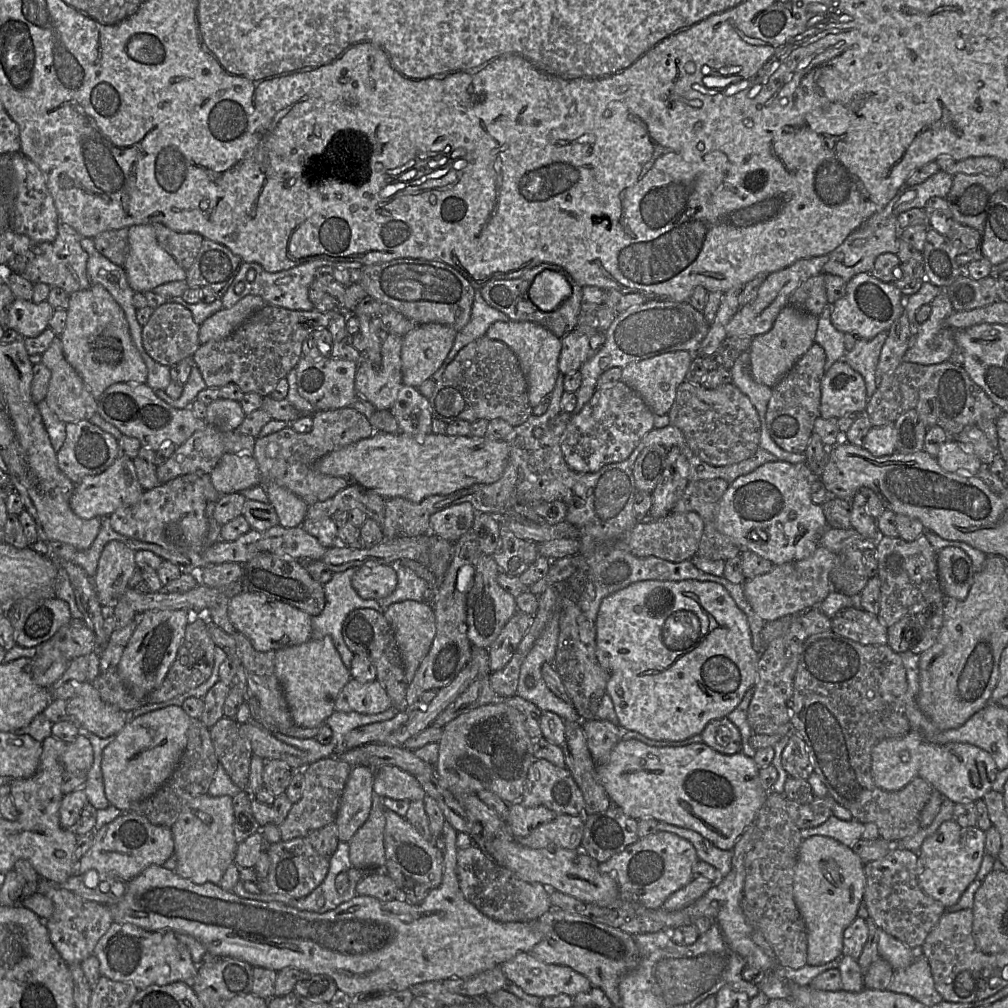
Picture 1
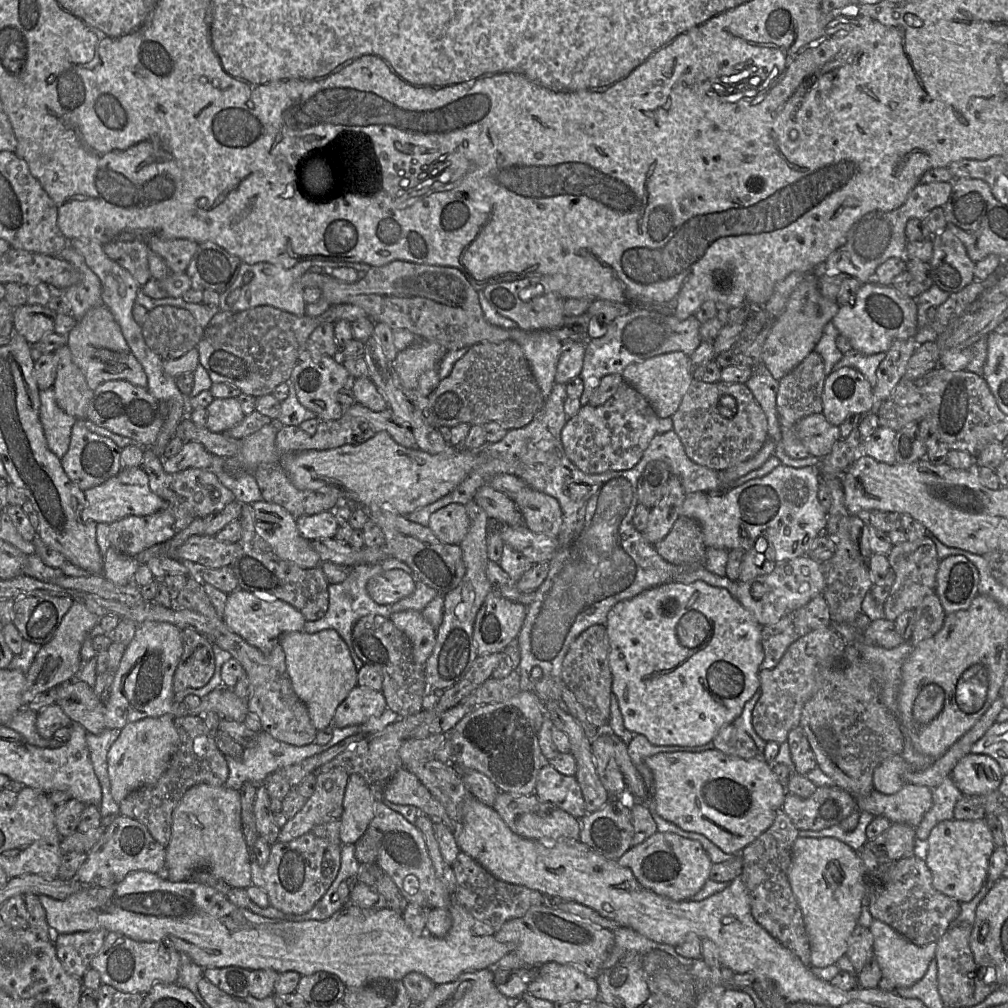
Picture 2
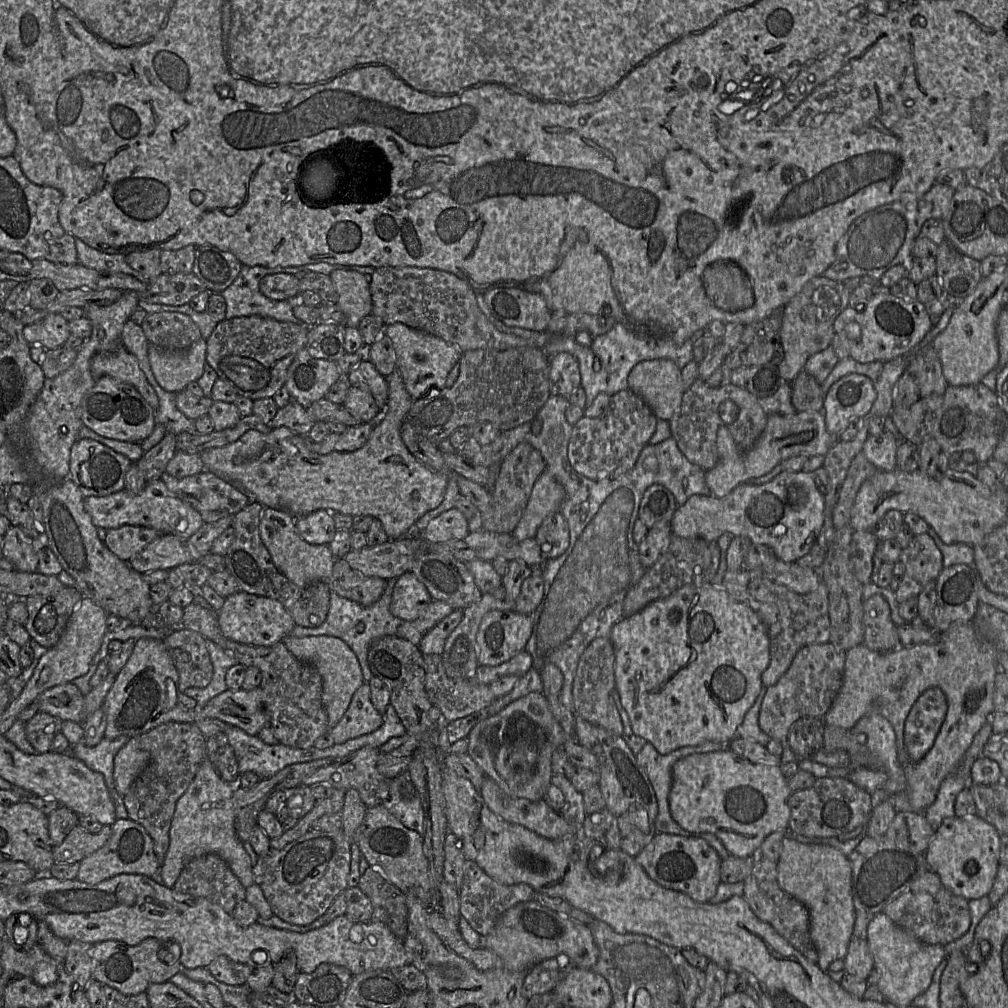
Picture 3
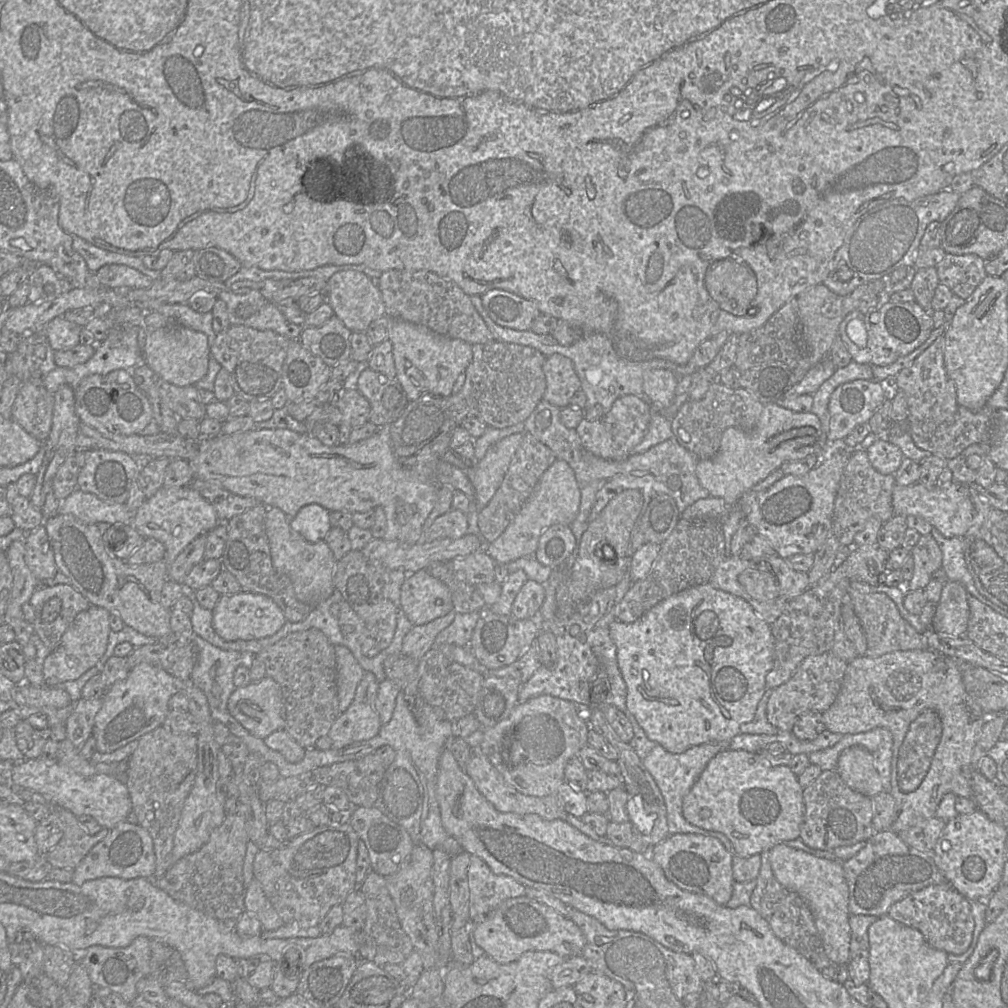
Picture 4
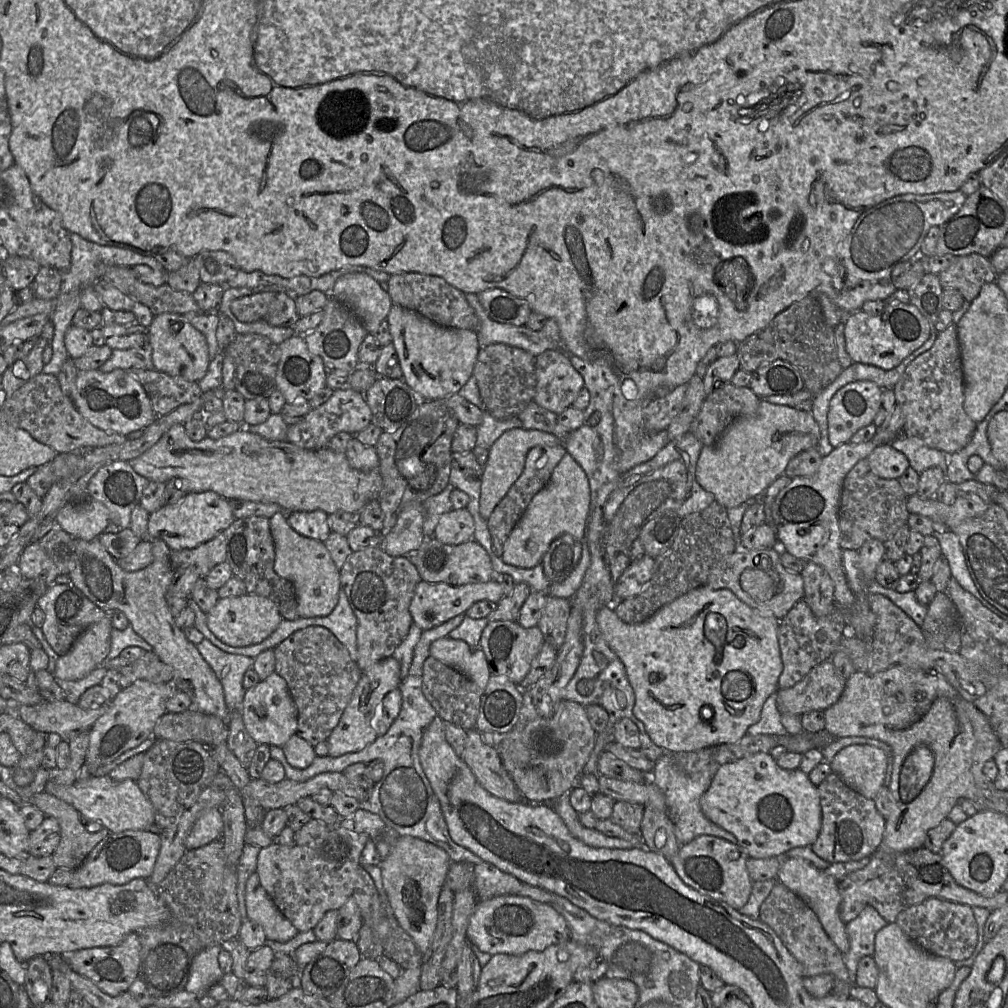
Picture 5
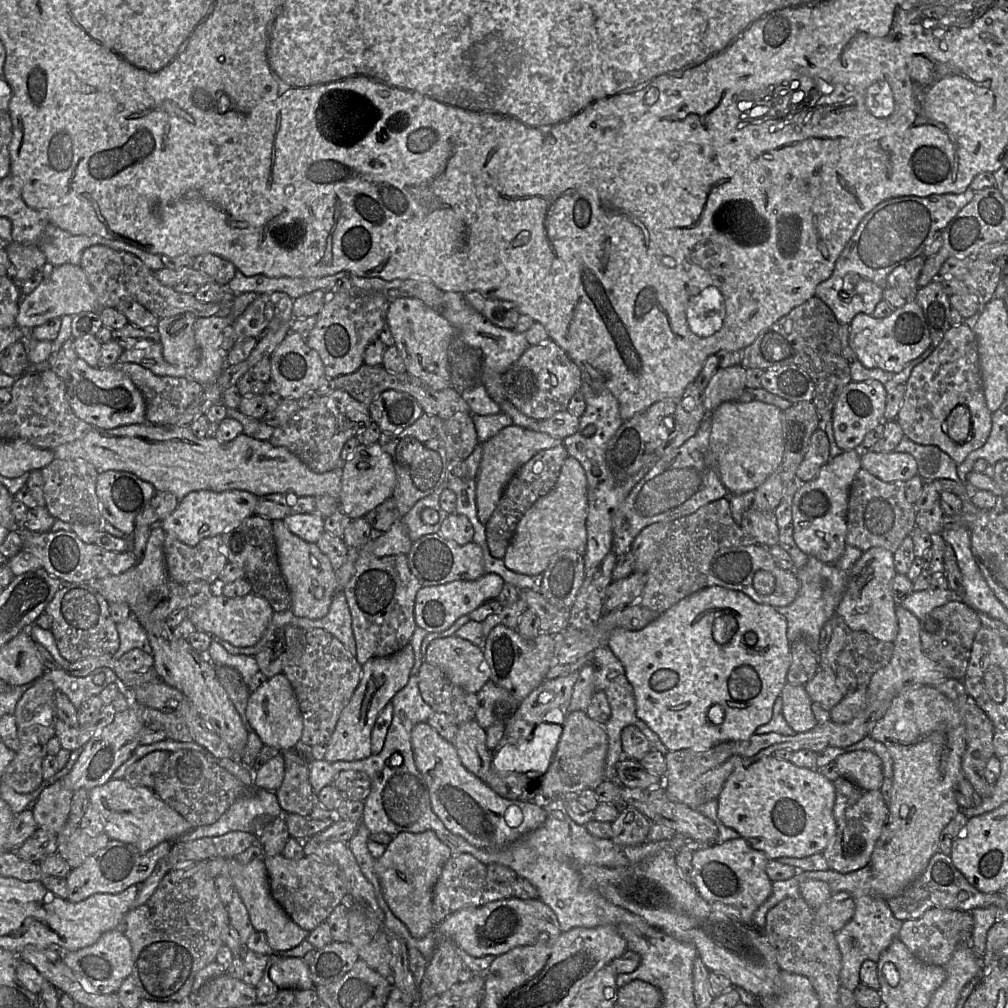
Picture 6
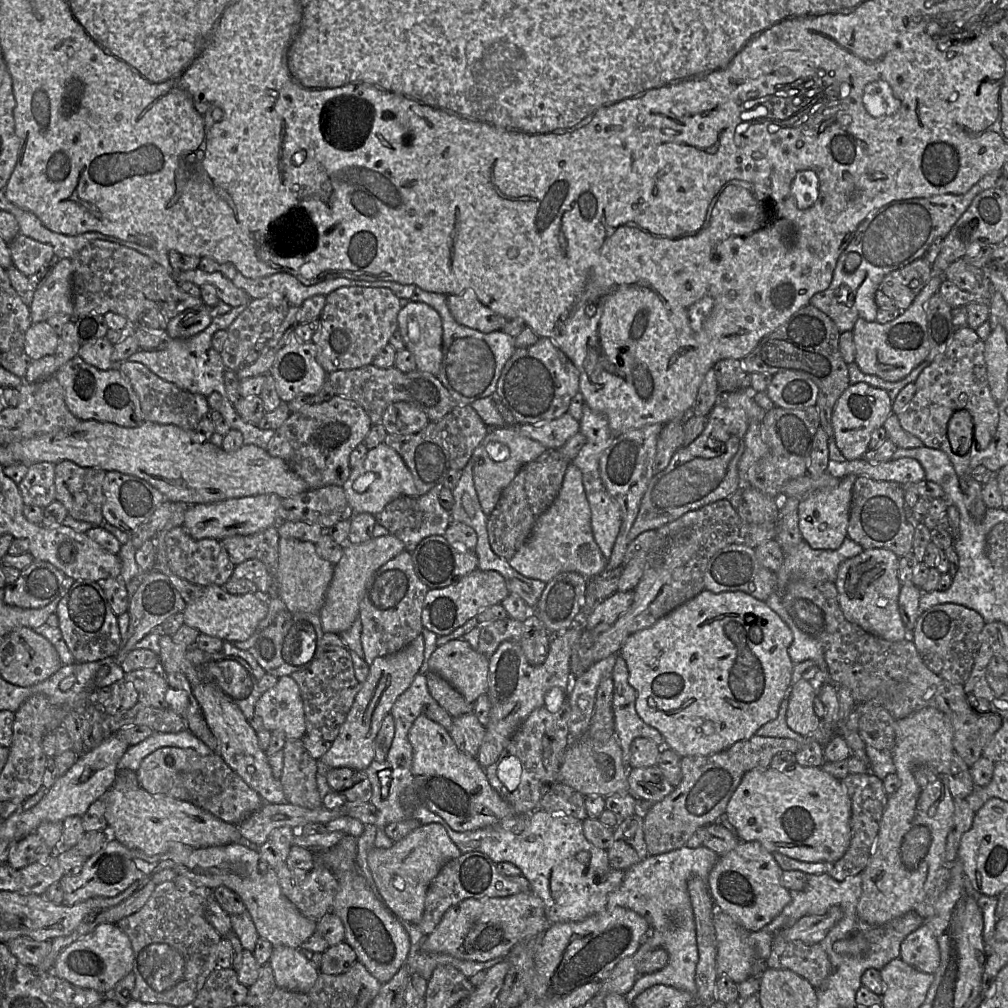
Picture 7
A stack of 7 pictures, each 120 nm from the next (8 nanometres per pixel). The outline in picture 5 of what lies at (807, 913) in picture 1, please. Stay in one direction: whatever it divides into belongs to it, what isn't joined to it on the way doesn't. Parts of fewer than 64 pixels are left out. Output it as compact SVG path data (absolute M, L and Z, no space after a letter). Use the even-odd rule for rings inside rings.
M802 858L782 859L777 878L784 886L803 899L815 912L823 929L837 946L841 953L845 954L850 948L846 924L840 917L841 896L838 881L823 870L817 869L810 862Z

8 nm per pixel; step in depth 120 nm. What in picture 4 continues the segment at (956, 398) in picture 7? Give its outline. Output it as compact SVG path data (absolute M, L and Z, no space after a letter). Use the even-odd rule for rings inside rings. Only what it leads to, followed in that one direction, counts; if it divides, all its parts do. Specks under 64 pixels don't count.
M942 334L892 381L892 390L900 390L906 396L908 422L919 421L936 425L953 423L959 405L954 381L948 376L945 368L944 344L945 337Z

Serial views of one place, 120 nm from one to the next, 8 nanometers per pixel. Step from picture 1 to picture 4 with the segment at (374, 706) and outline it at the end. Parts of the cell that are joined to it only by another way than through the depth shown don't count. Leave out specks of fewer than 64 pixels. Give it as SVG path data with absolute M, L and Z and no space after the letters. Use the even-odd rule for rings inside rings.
M365 672L348 709L333 723L329 733L332 749L342 749L355 742L375 737L381 721L375 710L379 682L372 672Z

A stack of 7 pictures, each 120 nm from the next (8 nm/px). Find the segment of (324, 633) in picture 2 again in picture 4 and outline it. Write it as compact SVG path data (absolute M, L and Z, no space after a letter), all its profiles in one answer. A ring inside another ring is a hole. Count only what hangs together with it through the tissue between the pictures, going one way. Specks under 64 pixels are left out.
M341 645L334 646L339 710L343 713L348 709L354 699L356 689L363 678L364 669L347 647Z

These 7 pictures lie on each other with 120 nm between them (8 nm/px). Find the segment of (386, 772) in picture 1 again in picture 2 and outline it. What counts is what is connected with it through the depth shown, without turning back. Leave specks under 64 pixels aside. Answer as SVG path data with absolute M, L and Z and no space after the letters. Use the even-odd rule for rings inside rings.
M401 767L385 786L378 799L398 805L412 805L429 816L432 821L440 821L454 828L456 824L448 816L445 808L419 781L419 779Z

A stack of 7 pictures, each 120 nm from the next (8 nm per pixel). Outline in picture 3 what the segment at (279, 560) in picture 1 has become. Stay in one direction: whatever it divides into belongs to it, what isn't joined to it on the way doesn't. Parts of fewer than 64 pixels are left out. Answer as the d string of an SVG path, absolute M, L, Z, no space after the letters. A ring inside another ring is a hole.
M250 501L233 516L231 526L235 530L235 537L224 556L225 569L235 578L239 590L278 600L292 616L296 625L305 627L321 625L329 611L331 590L328 583L317 581L305 588L300 588L276 568L260 538L259 524L262 509L262 504Z

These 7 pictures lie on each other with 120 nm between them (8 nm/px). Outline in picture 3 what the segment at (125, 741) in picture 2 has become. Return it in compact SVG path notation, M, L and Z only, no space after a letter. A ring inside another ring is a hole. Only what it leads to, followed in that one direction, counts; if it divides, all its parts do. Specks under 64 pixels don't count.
M138 736L130 737L114 758L113 780L120 795L124 796L128 792L150 760L150 753L139 748Z

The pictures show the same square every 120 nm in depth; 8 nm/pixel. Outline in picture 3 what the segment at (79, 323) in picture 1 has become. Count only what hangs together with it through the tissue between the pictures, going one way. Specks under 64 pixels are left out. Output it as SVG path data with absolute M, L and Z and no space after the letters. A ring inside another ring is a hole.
M122 345L115 351L95 354L91 359L90 370L96 381L101 377L110 376L128 382L155 411L159 407L158 396L140 369L137 358Z

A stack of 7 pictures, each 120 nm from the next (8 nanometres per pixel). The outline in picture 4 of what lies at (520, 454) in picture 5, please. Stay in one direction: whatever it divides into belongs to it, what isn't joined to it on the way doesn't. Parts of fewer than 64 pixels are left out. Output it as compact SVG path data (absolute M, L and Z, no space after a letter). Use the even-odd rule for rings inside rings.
M524 434L507 436L490 447L484 458L472 468L467 468L467 477L474 486L478 513L487 506L501 485L509 464Z

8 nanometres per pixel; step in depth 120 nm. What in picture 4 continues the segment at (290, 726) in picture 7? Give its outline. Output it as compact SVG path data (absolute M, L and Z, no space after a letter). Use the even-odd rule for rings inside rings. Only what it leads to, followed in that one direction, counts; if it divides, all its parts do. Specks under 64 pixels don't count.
M265 676L259 682L236 688L230 695L227 705L229 713L256 738L264 739L285 726L285 706L279 684L271 677Z

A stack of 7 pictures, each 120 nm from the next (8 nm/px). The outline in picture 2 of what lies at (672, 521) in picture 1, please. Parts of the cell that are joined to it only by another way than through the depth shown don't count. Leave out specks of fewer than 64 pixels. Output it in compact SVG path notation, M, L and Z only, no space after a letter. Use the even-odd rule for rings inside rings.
M679 516L670 532L654 544L655 550L667 562L687 564L703 561L706 545L700 524L686 516Z

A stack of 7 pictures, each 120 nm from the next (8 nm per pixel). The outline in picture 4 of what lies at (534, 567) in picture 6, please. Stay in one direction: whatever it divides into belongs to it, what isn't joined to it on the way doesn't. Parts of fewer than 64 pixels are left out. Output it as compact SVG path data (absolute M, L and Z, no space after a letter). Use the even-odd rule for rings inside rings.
M557 459L543 473L532 494L502 535L488 545L488 555L497 564L503 565L534 556L542 532L555 524L570 526L577 517L580 501L581 493L573 469L566 461Z

